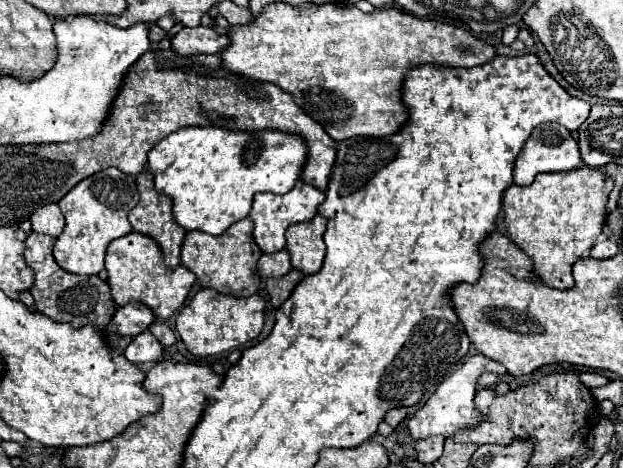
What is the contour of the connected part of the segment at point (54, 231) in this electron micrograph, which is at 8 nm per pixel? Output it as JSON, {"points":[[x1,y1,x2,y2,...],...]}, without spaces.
{"points":[[47,204,31,216,31,224,33,224,33,232,49,234,57,238,65,228,65,216,61,214,57,204]]}

